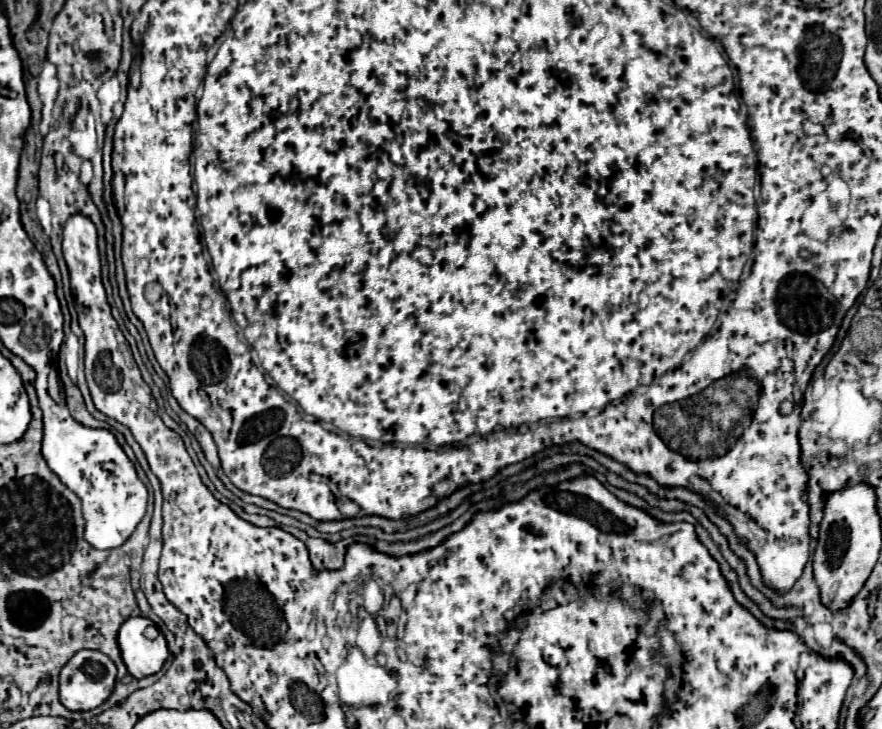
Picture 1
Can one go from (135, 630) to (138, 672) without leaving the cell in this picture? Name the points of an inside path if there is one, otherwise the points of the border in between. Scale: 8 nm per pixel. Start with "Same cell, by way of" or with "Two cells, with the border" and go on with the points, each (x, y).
Same cell, by way of (140, 651)

